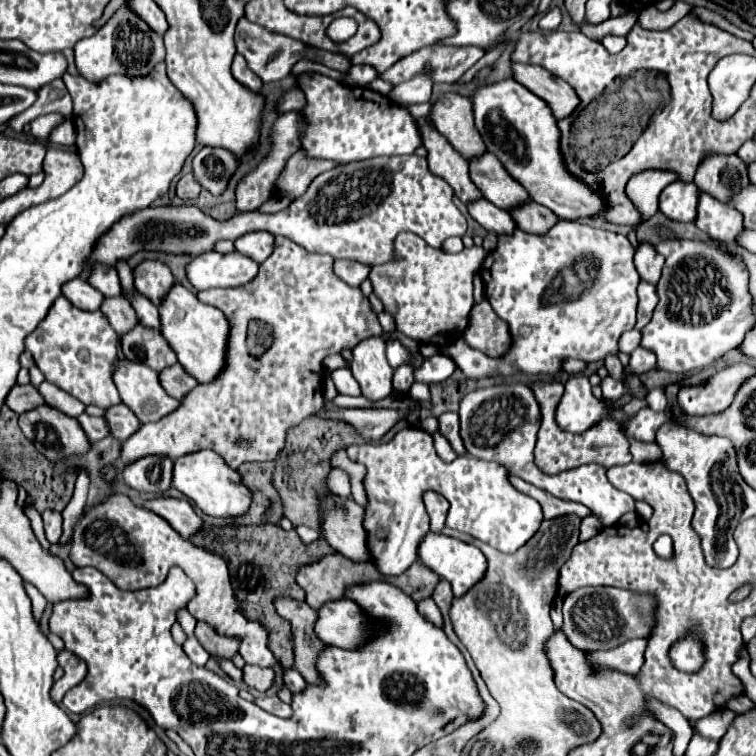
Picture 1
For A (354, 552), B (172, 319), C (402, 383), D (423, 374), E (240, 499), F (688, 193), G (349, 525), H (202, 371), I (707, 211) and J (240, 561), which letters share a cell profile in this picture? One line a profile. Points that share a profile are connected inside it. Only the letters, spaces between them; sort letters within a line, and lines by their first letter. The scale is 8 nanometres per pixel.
A G
B H
C
D
E
F
I
J

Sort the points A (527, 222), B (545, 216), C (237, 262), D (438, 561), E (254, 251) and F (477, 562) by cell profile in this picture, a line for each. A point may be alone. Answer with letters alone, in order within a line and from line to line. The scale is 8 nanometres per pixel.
A B
C
D F
E

